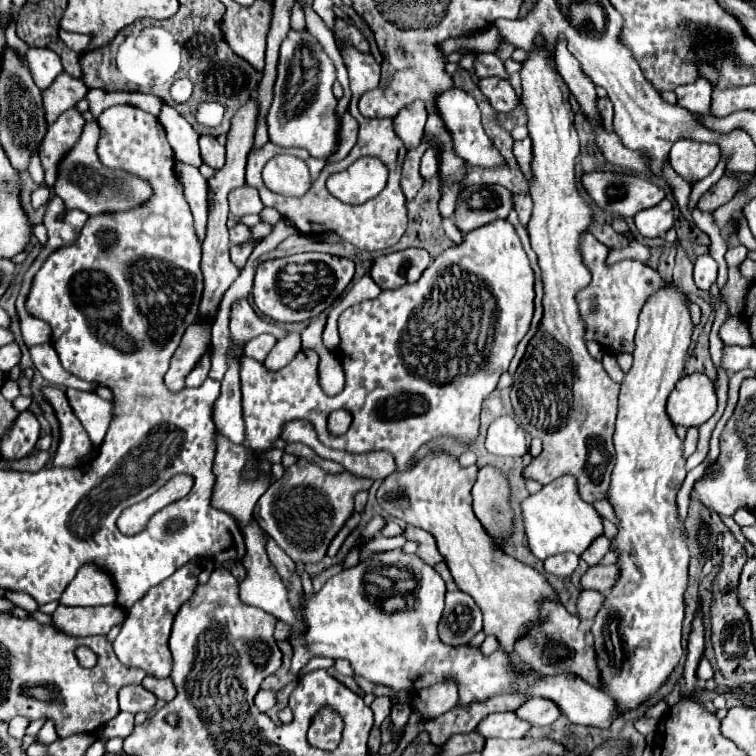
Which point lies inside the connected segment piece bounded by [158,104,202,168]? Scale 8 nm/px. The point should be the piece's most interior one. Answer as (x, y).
(184, 141)

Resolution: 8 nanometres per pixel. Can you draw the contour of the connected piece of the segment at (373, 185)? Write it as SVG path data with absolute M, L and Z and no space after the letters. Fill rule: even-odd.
M366 156L353 163L348 169L329 176L328 191L346 204L363 204L366 200L378 196L386 188L388 172L382 160L376 156ZM346 171L351 171L352 178L346 179Z

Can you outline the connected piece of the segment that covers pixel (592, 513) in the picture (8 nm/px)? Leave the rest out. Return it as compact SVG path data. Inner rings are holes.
M562 476L550 484L546 484L540 492L528 496L520 504L522 508L522 524L528 538L528 548L538 560L546 560L548 556L574 552L582 554L596 536L602 534L600 514L592 504L580 500L576 490L576 480L572 476Z

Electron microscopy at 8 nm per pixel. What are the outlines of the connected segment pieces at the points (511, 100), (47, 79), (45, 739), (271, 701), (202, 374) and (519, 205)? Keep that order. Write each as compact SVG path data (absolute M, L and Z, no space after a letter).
M480 78L478 88L482 90L482 94L488 98L488 102L492 104L492 108L496 112L510 112L510 110L514 110L518 106L516 92L512 90L508 80Z
M28 48L26 66L30 68L34 84L42 90L48 88L52 80L62 72L60 56L54 50L46 50L46 48Z
M46 722L46 724L42 726L42 730L38 732L38 736L36 736L36 740L38 740L40 744L52 744L56 738L58 738L58 736L56 736L56 730L54 730L54 722Z
M262 688L256 694L256 706L260 708L260 712L268 712L272 706L276 706L276 690Z
M210 350L206 352L206 356L202 356L200 364L186 376L186 388L200 386L208 378L208 370L210 370Z
M528 194L513 195L514 209L517 211L519 220L522 225L526 226L533 209L533 201Z

